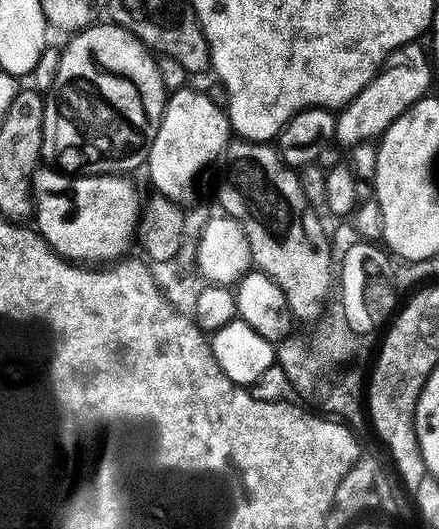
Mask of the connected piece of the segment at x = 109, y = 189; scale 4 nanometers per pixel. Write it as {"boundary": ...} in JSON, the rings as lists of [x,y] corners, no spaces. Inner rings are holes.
{"boundary":[[[50,168],[36,169],[31,179],[33,221],[39,234],[72,263],[111,263],[122,258],[139,227],[141,196],[131,179],[123,175],[72,175]]]}

